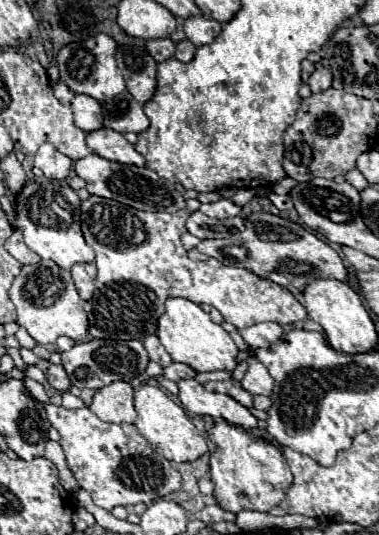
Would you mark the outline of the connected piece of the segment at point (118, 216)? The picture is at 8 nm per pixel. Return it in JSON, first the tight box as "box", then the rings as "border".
{"box":[81,196,307,340],"border":[[[91,196],[81,202],[81,228],[85,242],[95,250],[95,266],[97,266],[97,290],[99,294],[91,298],[91,308],[85,308],[89,316],[89,334],[93,338],[103,340],[143,340],[147,334],[157,332],[157,320],[163,314],[165,300],[179,296],[187,298],[195,304],[211,304],[215,306],[225,322],[231,322],[237,328],[247,328],[259,322],[277,322],[281,326],[293,324],[307,318],[307,310],[303,304],[285,288],[263,280],[243,268],[225,266],[215,258],[205,262],[191,260],[187,250],[181,244],[181,234],[185,232],[185,220],[189,218],[189,210],[179,210],[175,214],[169,212],[141,212],[131,206],[125,206],[115,200]]]}

